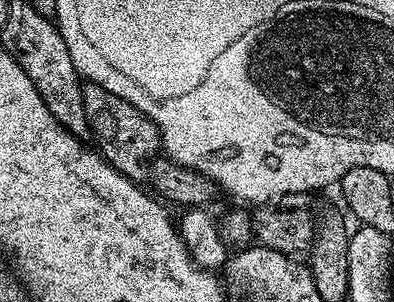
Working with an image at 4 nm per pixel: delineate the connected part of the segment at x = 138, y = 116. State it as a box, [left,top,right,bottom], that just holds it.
[82,83,162,181]

